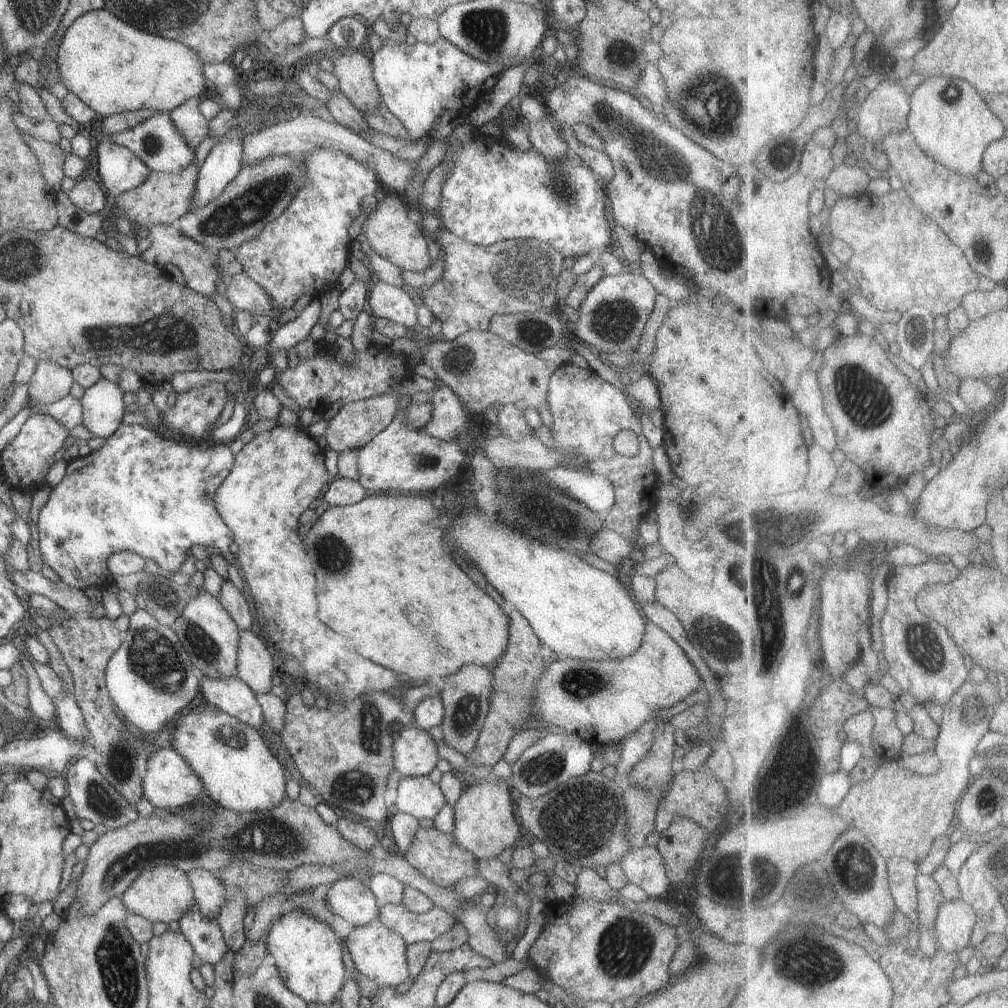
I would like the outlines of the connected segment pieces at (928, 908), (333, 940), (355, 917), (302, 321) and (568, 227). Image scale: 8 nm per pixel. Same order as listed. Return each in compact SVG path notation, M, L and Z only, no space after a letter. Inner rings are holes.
M926 874L918 876L918 886L920 886L920 922L922 926L926 926L926 929L937 928L940 908L946 902L944 892L936 882L936 878Z
M300 910L285 911L272 922L267 933L266 948L276 959L275 968L288 990L307 1004L328 1006L339 998L347 977L344 952L340 937L326 922Z
M342 878L324 891L324 900L336 916L340 916L353 927L366 926L380 916L376 898L359 879Z
M318 297L312 299L295 320L280 325L269 345L268 363L276 351L289 351L301 341L307 339L311 329L317 324L321 314L321 303Z
M474 134L472 142L462 144L454 150L447 137L447 150L444 156L452 158L450 174L442 186L442 200L437 214L441 228L448 230L470 244L482 247L496 242L520 239L536 239L547 242L565 258L574 256L577 260L582 254L596 257L606 248L612 247L608 219L604 215L606 208L606 187L587 166L576 156L565 155L564 159L548 160L534 149L522 152L499 137Z

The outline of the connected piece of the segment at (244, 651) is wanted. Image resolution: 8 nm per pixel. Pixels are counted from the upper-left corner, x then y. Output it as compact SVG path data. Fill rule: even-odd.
M255 629L239 630L236 674L256 695L270 693L276 669L265 639Z

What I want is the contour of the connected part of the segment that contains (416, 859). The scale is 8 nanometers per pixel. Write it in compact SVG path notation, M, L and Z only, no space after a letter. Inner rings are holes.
M428 828L428 830L420 830L418 838L412 848L406 852L405 860L420 874L426 876L428 880L434 882L441 888L454 888L454 884L462 880L462 878L476 877L477 859L472 854L462 850L460 846L454 842L452 835L443 834L436 828Z

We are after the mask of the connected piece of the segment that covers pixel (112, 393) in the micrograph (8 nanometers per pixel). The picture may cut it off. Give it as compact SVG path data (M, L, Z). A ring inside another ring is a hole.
M107 379L85 390L80 400L82 425L92 436L106 439L116 433L126 415L123 394L116 383Z

